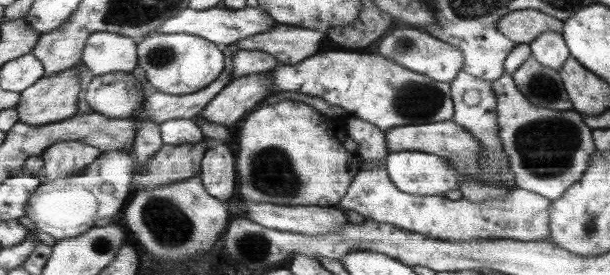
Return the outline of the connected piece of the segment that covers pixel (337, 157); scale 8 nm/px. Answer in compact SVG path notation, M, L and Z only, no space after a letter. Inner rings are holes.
M285 99L271 105L262 105L249 113L240 128L237 168L239 192L247 202L276 204L279 206L337 206L346 195L355 175L363 167L359 148L347 136L350 113L337 108L324 115L303 102Z

